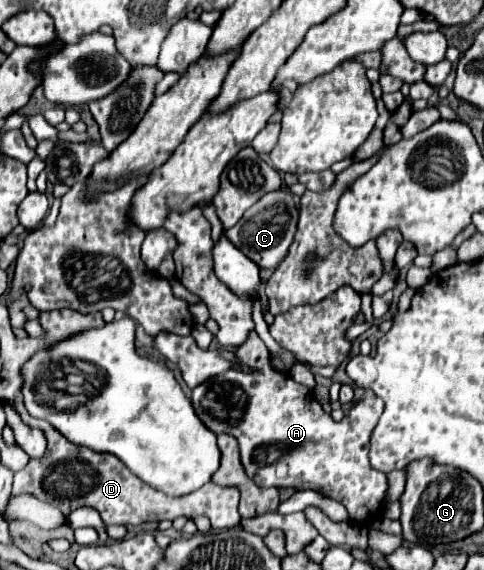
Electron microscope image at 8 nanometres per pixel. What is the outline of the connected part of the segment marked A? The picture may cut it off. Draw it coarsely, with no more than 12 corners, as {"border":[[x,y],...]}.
{"border":[[256,329],[230,369],[192,391],[196,415],[238,439],[258,487],[322,491],[378,519],[372,469],[382,399],[338,423],[268,365]]}

